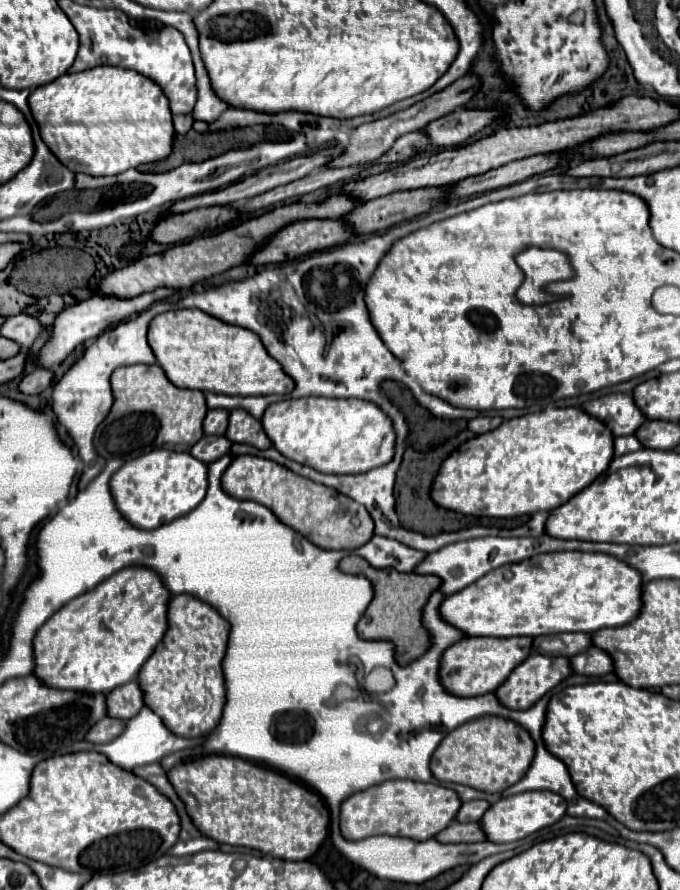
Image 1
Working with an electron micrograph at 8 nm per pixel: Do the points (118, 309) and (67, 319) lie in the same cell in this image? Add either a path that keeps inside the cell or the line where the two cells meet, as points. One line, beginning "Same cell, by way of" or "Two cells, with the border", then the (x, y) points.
Same cell, by way of (92, 316)

